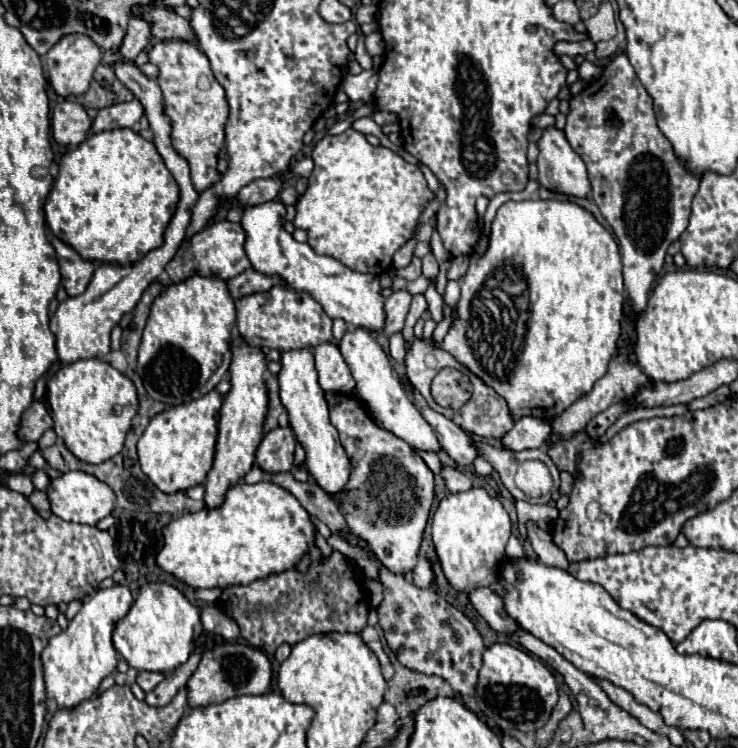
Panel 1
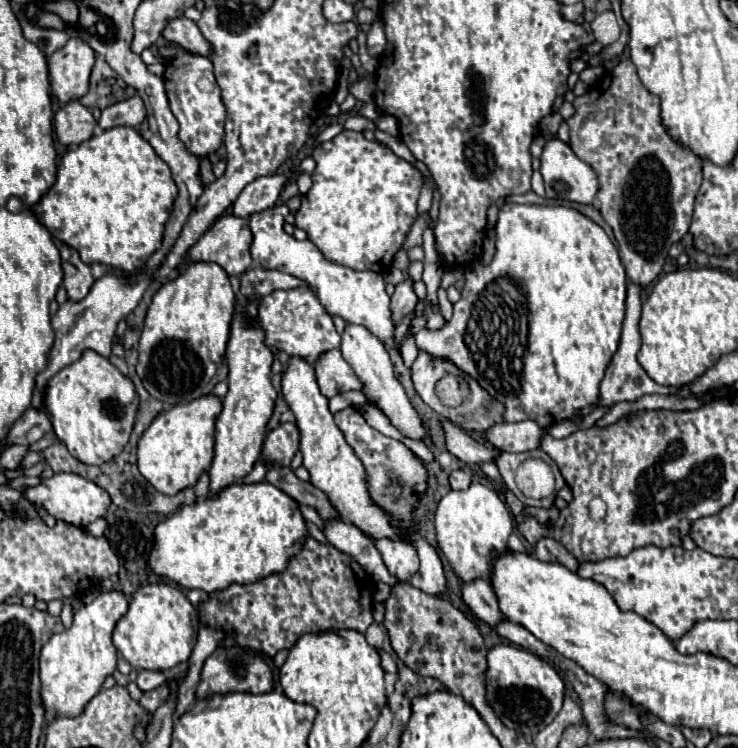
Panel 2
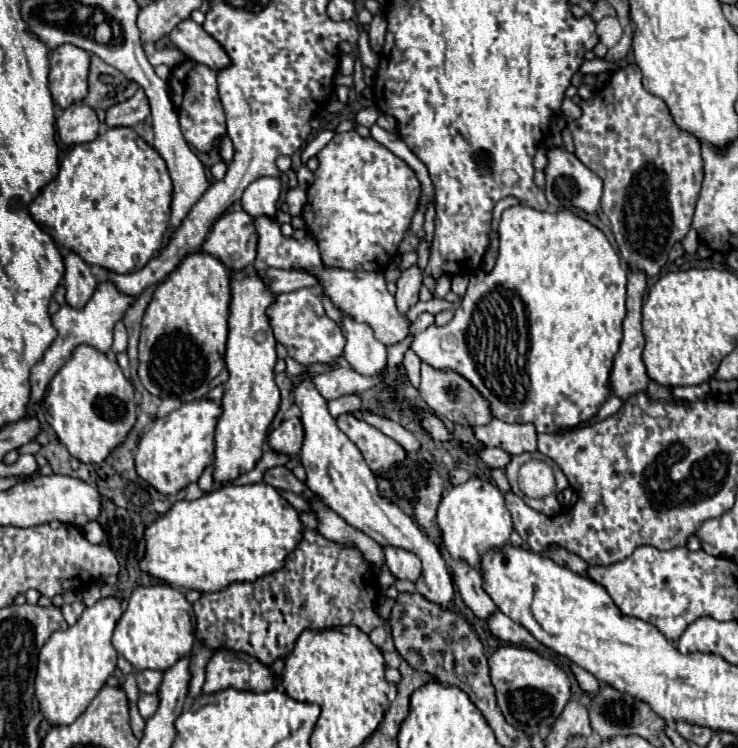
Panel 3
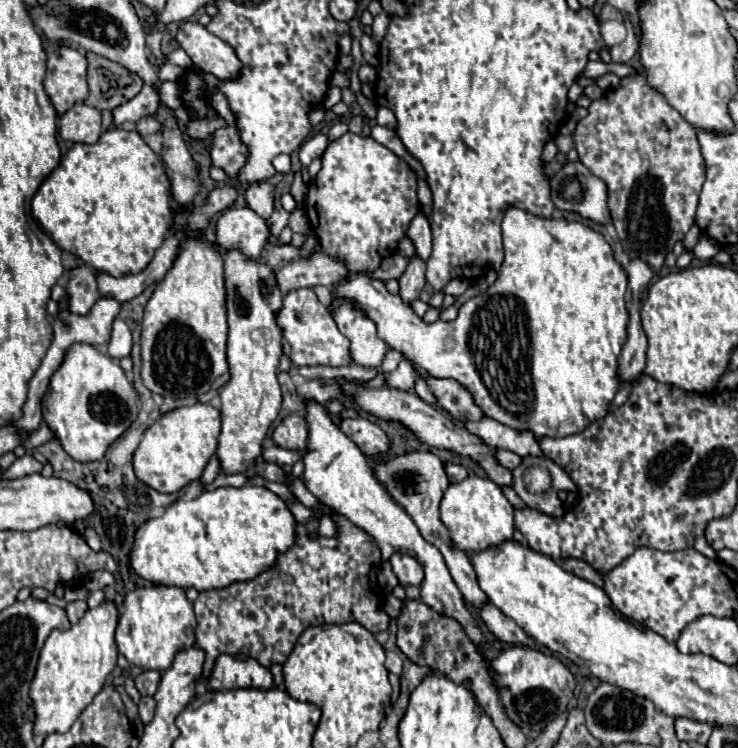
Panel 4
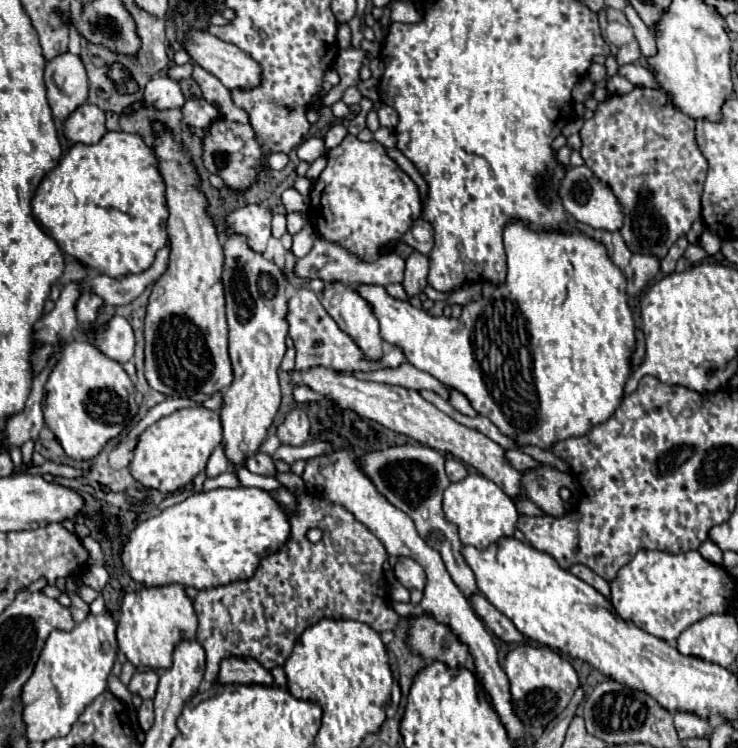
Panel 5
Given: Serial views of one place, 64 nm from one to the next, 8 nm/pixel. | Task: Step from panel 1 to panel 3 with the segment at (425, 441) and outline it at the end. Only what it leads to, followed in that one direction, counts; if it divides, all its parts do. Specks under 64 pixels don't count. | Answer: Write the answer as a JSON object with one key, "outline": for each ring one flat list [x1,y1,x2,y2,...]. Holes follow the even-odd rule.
{"outline":[[344,316,342,334,346,338,344,358,358,374,378,376,382,370,386,370,386,346,374,338,374,332,368,324,358,324,352,318]]}

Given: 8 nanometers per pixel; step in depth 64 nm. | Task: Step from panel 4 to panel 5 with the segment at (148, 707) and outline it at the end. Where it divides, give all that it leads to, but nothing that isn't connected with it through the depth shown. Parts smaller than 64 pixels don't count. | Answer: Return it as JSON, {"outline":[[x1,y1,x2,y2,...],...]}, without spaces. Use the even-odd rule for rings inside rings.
{"outline":[[144,700,142,706,138,708,138,722,140,722,140,726,142,726,144,732,152,726,152,722,154,722,154,706,152,706,152,700]]}

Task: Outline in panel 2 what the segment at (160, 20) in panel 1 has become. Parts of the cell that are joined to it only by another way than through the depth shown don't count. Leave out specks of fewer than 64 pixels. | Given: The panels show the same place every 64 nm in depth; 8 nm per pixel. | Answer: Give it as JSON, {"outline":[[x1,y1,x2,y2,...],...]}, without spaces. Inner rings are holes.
{"outline":[[178,16,178,18,172,18,166,22,166,28,162,30,162,36,168,40,168,42,174,42,194,54,202,54,202,56,210,56,210,46,208,42,204,40,202,32,198,30,196,22,184,18,184,16]]}

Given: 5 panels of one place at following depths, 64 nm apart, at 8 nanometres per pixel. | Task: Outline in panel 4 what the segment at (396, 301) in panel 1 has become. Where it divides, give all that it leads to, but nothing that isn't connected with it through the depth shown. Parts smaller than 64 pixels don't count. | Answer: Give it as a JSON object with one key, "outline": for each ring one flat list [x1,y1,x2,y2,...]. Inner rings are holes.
{"outline":[[414,256,414,258,410,260,406,272,398,278,398,282,400,282,400,292,398,292,398,296,402,298,402,302,412,304,412,302,418,298,420,290,422,290,424,284,426,284,424,272,426,272,426,264,424,264,418,256]]}

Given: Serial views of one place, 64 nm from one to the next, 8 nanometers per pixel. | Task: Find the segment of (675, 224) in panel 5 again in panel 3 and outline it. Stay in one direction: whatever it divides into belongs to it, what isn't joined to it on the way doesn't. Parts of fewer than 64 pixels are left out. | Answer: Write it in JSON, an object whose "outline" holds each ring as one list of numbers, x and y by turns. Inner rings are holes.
{"outline":[[636,64,612,72,610,80,602,88,596,88,592,98,580,102,580,108,582,116,568,124,576,146,574,154,604,182,600,208,610,220,620,256,628,262,630,270,640,270,646,276,658,274,672,246,686,236,692,224,696,198,704,178,700,142,674,124,662,98,644,90,642,74]]}

